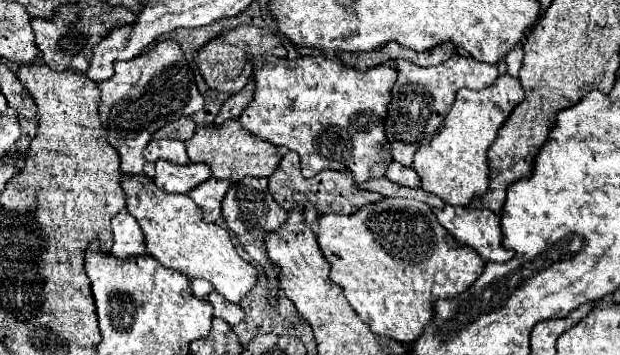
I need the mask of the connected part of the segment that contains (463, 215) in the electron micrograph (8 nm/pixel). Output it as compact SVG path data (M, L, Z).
M445 205L443 209L433 209L437 221L459 241L473 247L483 261L509 261L513 251L501 245L501 217L487 209L467 209L461 205Z

